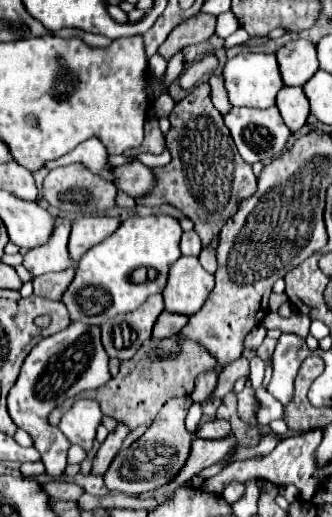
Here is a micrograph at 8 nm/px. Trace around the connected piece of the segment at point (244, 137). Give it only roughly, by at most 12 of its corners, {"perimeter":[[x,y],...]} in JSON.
{"perimeter":[[234,107],[224,121],[246,163],[280,157],[280,111]]}

